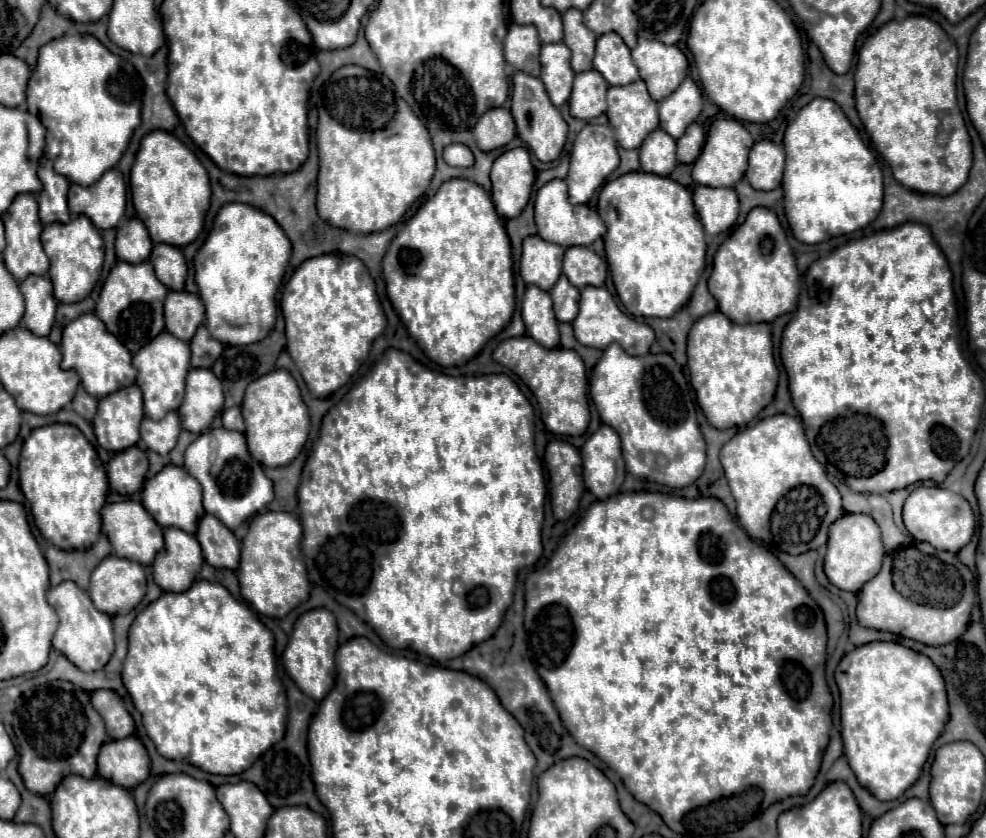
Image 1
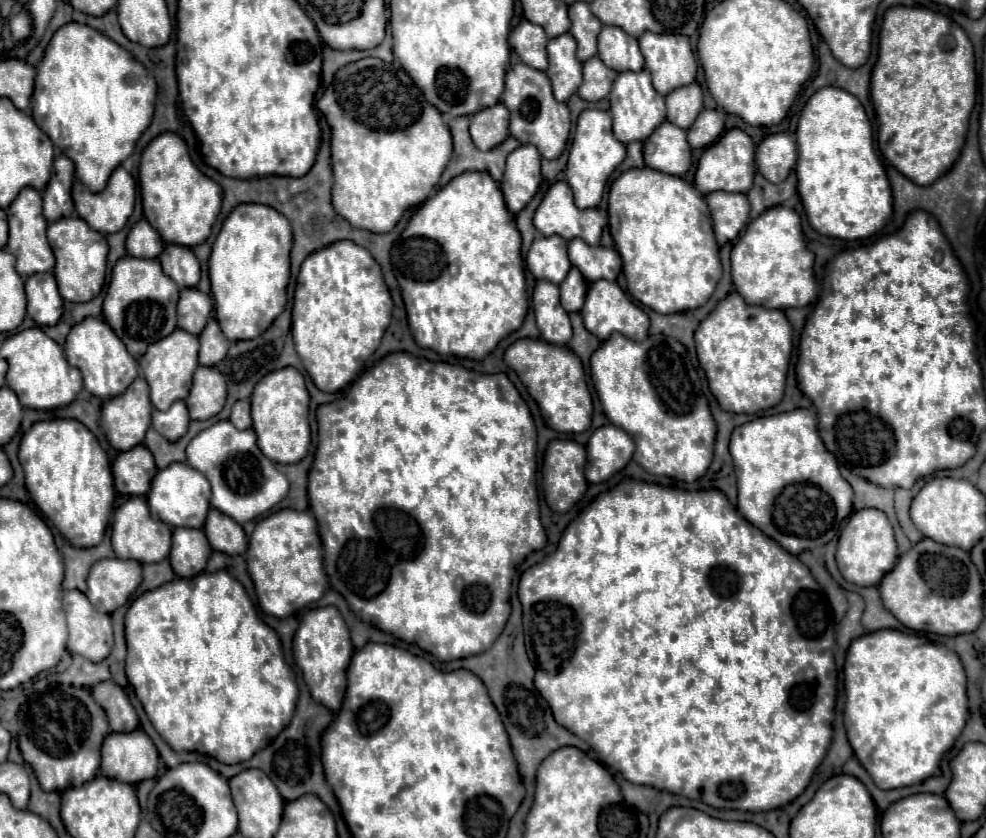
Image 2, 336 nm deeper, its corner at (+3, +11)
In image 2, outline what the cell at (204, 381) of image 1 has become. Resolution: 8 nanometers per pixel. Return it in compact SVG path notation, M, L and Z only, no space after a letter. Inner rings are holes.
M197 367L193 375L193 387L187 395L187 407L191 419L209 419L217 415L227 399L227 383L215 367Z

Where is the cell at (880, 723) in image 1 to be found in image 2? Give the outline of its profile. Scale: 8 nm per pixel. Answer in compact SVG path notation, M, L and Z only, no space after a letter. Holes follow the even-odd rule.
M881 629L881 631L865 633L865 635L857 637L849 645L843 673L845 673L845 695L847 695L847 703L845 703L845 729L847 729L847 737L849 737L849 743L851 743L853 751L855 751L855 757L867 769L867 773L873 777L875 785L879 789L897 789L897 787L917 785L917 783L925 781L931 775L939 775L939 761L941 761L943 753L953 747L955 739L961 735L961 729L965 727L965 721L969 717L967 695L965 695L967 681L965 681L965 671L963 671L963 665L961 665L957 653L953 653L943 643L931 643L931 641L927 641L921 635L903 635L897 629Z

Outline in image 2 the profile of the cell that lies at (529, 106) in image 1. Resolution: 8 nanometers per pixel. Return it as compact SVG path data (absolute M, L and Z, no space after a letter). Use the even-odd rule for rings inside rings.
M525 63L511 65L505 75L505 91L501 103L505 103L511 113L509 131L513 137L517 137L521 143L535 145L547 159L555 159L563 153L571 131L569 109L565 103L559 103L553 97L553 87L545 71L537 71Z

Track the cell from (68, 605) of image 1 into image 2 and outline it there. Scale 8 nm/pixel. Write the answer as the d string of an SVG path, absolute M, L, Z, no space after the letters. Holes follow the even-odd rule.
M77 589L63 593L63 609L69 627L67 649L93 663L103 661L113 647L111 617L101 615Z

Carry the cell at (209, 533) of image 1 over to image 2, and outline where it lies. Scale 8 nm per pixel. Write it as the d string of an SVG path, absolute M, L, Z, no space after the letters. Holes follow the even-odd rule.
M217 509L209 511L203 531L215 551L227 555L243 555L247 551L247 539L241 525Z

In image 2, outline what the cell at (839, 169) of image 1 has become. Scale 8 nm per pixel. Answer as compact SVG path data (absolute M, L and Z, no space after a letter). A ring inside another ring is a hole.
M817 89L797 123L797 191L809 225L827 237L865 239L879 231L893 211L891 187L873 149L871 123L859 99L845 89Z

